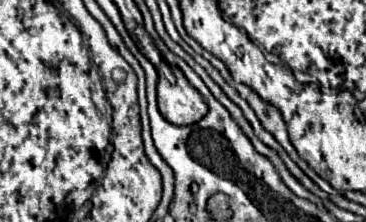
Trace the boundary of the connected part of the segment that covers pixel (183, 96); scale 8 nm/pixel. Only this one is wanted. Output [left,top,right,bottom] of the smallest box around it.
[157,68,207,124]

